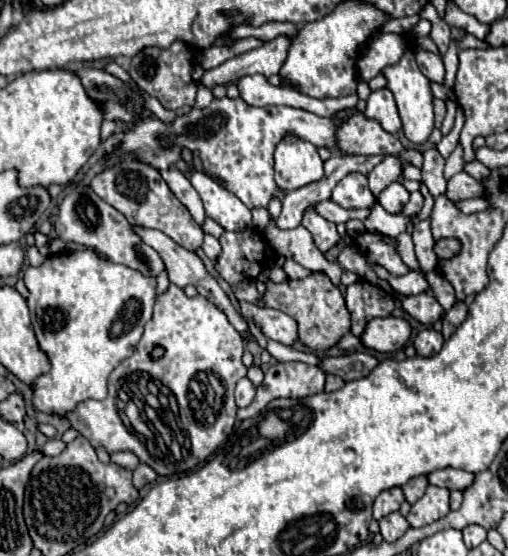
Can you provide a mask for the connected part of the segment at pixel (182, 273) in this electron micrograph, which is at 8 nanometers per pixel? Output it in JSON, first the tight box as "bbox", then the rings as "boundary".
{"bbox":[132,226,248,334],"boundary":[[[132,226],[132,230],[134,230],[134,234],[140,236],[140,240],[142,240],[144,244],[148,244],[150,248],[154,248],[154,250],[160,254],[160,258],[162,258],[164,264],[166,264],[166,270],[168,270],[168,276],[170,276],[170,282],[172,282],[172,284],[178,284],[180,288],[184,288],[186,284],[194,284],[194,286],[198,288],[198,294],[210,296],[210,300],[214,300],[214,304],[218,304],[218,308],[222,308],[222,312],[226,312],[226,316],[228,316],[228,320],[234,324],[234,328],[236,328],[240,334],[244,334],[244,330],[248,328],[244,316],[240,316],[240,314],[234,310],[234,306],[230,304],[230,298],[222,292],[222,288],[218,286],[218,282],[208,274],[208,270],[204,268],[202,260],[200,260],[194,252],[190,252],[190,250],[178,246],[172,238],[168,238],[168,236],[162,234],[160,230],[152,230],[152,228],[144,228],[144,226]]]}

